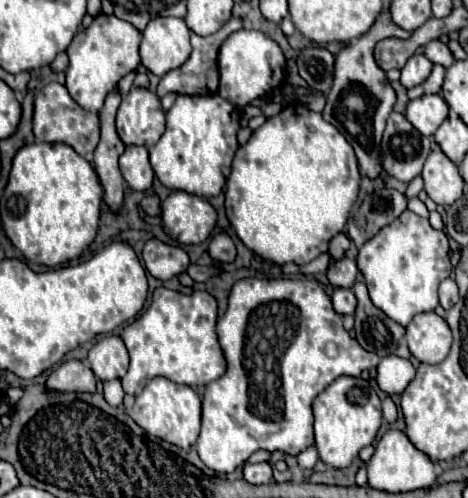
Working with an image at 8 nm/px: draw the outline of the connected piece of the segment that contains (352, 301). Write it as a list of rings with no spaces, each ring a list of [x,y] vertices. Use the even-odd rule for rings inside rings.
[[[336,287],[334,295],[332,295],[332,303],[334,303],[336,313],[340,313],[340,315],[352,315],[356,309],[356,297],[354,297],[352,289]]]

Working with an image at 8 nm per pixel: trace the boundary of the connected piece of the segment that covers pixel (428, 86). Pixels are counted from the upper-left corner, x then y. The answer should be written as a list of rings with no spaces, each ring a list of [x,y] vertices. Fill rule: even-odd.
[[[434,65],[432,75],[430,75],[424,83],[420,83],[420,85],[416,85],[416,87],[412,87],[412,89],[408,91],[408,99],[416,99],[416,97],[428,95],[428,93],[440,93],[442,81],[444,81],[444,71],[446,71],[446,69],[444,69],[442,65]]]

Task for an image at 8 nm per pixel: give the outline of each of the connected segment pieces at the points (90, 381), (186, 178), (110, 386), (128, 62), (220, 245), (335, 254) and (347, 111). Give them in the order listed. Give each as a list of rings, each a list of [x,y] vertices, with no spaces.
[[[66,361],[56,371],[50,373],[46,389],[56,389],[60,393],[94,393],[96,377],[88,365],[82,361]]]
[[[178,95],[172,109],[166,113],[166,119],[164,135],[150,147],[150,163],[156,177],[168,189],[180,189],[198,197],[216,197],[226,183],[234,153],[238,149],[238,109],[220,95]]]
[[[112,379],[112,381],[106,381],[104,383],[104,397],[106,401],[112,405],[112,407],[118,407],[122,403],[122,397],[124,397],[124,389],[120,385],[118,379]]]
[[[104,13],[94,17],[94,23],[88,29],[76,33],[76,37],[68,47],[70,65],[66,69],[66,89],[70,91],[72,99],[82,109],[98,113],[104,105],[106,95],[112,89],[116,89],[118,81],[140,65],[140,55],[138,55],[140,41],[142,33],[128,21]]]
[[[218,233],[212,237],[208,253],[218,263],[230,263],[236,257],[236,247],[234,247],[234,241],[226,233]]]
[[[340,233],[340,235],[336,235],[336,237],[330,241],[328,255],[330,255],[332,259],[342,259],[348,247],[350,247],[350,239],[348,239],[344,233]]]
[[[382,13],[366,35],[362,35],[358,41],[344,47],[336,57],[334,83],[332,83],[332,89],[326,99],[326,107],[324,107],[322,115],[328,123],[332,123],[348,139],[348,143],[352,145],[352,149],[358,157],[360,171],[368,179],[378,179],[384,173],[378,151],[380,151],[380,141],[382,141],[382,133],[386,127],[386,119],[396,101],[396,93],[390,87],[386,73],[374,61],[374,45],[386,37],[406,40],[411,35],[411,32],[396,27],[388,13]]]

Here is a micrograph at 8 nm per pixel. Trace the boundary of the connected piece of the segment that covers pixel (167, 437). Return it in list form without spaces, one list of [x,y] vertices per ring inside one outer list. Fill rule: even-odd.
[[[154,377],[148,381],[144,391],[136,397],[136,403],[132,407],[130,417],[150,435],[160,437],[172,445],[178,445],[182,449],[188,449],[196,445],[198,433],[200,433],[200,411],[202,403],[198,393],[188,385],[178,385],[168,381],[166,377]]]

